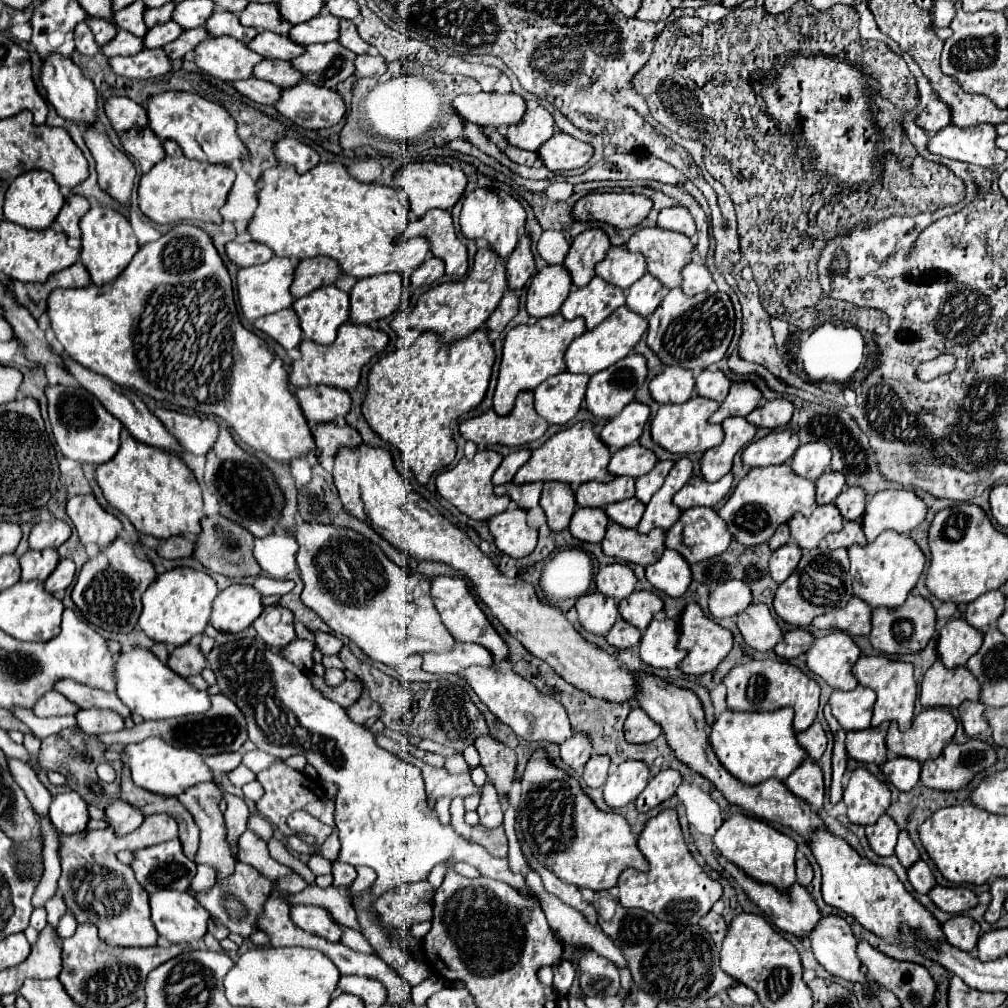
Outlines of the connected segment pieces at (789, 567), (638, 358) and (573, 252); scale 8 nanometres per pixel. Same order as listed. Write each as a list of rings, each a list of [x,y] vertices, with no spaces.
[[[787,542],[785,546],[773,550],[771,558],[769,558],[769,570],[771,576],[775,578],[775,582],[783,582],[787,576],[791,576],[791,572],[795,570],[795,566],[801,560],[801,548],[795,542]]]
[[[637,352],[627,354],[623,360],[619,360],[613,366],[591,376],[587,396],[585,396],[587,410],[597,418],[617,416],[635,398],[635,392],[643,386],[645,378],[647,378],[647,358],[643,354],[637,354]]]
[[[589,228],[589,230],[585,230],[585,232],[581,232],[575,240],[573,240],[573,244],[571,244],[571,248],[569,248],[569,254],[565,256],[565,268],[569,270],[569,274],[571,274],[571,278],[573,278],[573,284],[575,286],[585,286],[587,282],[591,282],[591,278],[595,276],[595,262],[599,262],[599,260],[603,260],[603,254],[609,250],[609,236],[601,230],[601,228]]]

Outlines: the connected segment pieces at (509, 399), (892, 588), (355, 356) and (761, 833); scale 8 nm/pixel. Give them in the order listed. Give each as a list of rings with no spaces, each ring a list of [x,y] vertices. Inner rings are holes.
[[[561,314],[547,316],[529,324],[515,326],[509,330],[503,342],[503,360],[499,368],[499,382],[493,396],[493,408],[497,414],[507,414],[513,408],[515,396],[521,390],[535,390],[545,378],[559,374],[565,368],[565,352],[569,344],[585,332],[583,318],[565,320]]]
[[[887,530],[879,534],[879,538],[875,538],[871,544],[851,546],[849,560],[851,560],[851,576],[853,576],[853,594],[869,602],[871,608],[901,606],[925,568],[925,554],[917,546],[917,542],[911,540],[911,536],[899,534],[895,530]]]
[[[343,324],[337,332],[337,338],[333,344],[329,346],[321,346],[315,344],[311,340],[303,340],[299,344],[301,350],[301,360],[293,362],[291,374],[289,374],[289,382],[295,388],[303,388],[303,386],[317,386],[317,384],[327,384],[327,386],[335,386],[347,392],[353,392],[359,384],[361,378],[361,368],[379,352],[385,350],[389,338],[383,330],[373,330],[369,326],[359,326],[359,324]]]
[[[733,814],[719,826],[719,830],[713,836],[713,842],[723,858],[739,866],[747,876],[755,878],[757,882],[773,884],[779,890],[787,890],[789,886],[795,884],[797,844],[793,838],[777,832],[763,820],[757,820],[745,814]]]

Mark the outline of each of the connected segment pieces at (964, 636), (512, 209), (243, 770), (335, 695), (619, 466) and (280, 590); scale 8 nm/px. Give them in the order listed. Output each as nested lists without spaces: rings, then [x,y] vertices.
[[[953,618],[939,632],[937,640],[939,660],[947,668],[965,666],[967,660],[981,648],[981,642],[983,634],[977,628],[969,626],[963,618]]]
[[[475,188],[469,194],[465,194],[465,198],[463,198],[459,224],[461,224],[461,232],[467,238],[489,244],[499,256],[507,258],[511,254],[511,250],[517,246],[519,236],[523,234],[525,210],[519,200],[515,200],[511,194],[507,194],[503,190],[495,192],[495,190],[487,190],[487,188]]]
[[[240,764],[236,769],[227,774],[229,780],[239,787],[252,782],[256,779],[256,775],[243,764]]]
[[[309,672],[307,676],[309,676],[311,684],[315,686],[315,690],[319,690],[325,698],[335,700],[335,702],[337,702],[339,706],[343,706],[343,708],[353,706],[353,704],[357,702],[357,698],[359,698],[359,696],[363,694],[363,690],[365,690],[363,680],[359,680],[359,678],[345,678],[339,686],[329,686],[329,684],[325,682],[325,676],[315,676],[313,672]]]
[[[633,442],[627,448],[619,448],[613,454],[613,458],[609,462],[609,472],[615,476],[639,478],[639,476],[651,472],[655,462],[657,462],[657,456],[653,450],[641,446],[639,442]]]
[[[257,576],[253,586],[261,592],[261,596],[271,596],[271,594],[283,596],[295,586],[295,582],[293,580],[275,580],[275,578],[269,578],[269,576]]]

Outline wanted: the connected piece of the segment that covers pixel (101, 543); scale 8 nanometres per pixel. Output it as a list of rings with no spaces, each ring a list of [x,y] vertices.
[[[93,494],[73,496],[67,502],[67,516],[77,528],[79,542],[95,542],[99,548],[107,548],[123,530],[119,518],[105,512]]]

